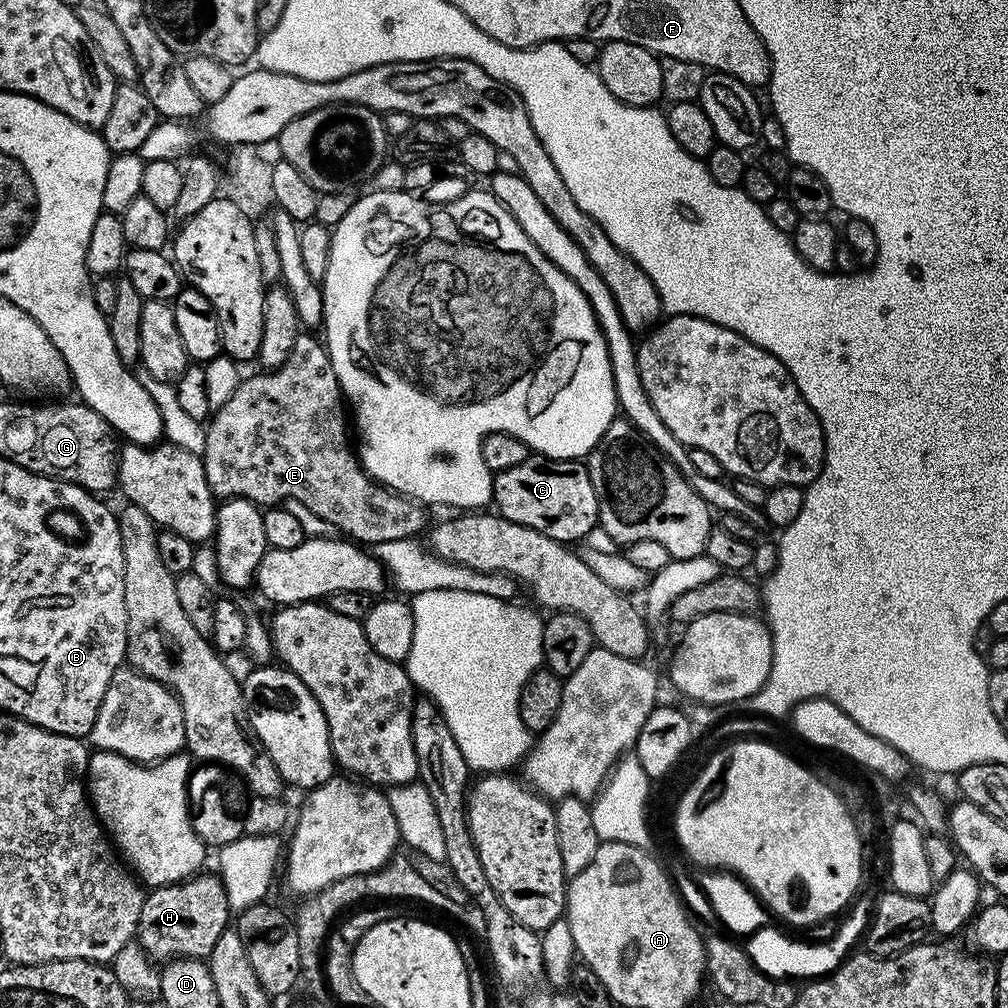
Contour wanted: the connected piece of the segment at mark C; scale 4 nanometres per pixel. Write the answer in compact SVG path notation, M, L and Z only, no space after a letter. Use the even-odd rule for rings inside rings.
M529 454L518 466L493 475L490 500L493 505L496 503L495 511L510 522L561 542L573 542L590 535L600 519L596 484L590 482L587 463L580 460L555 460Z

